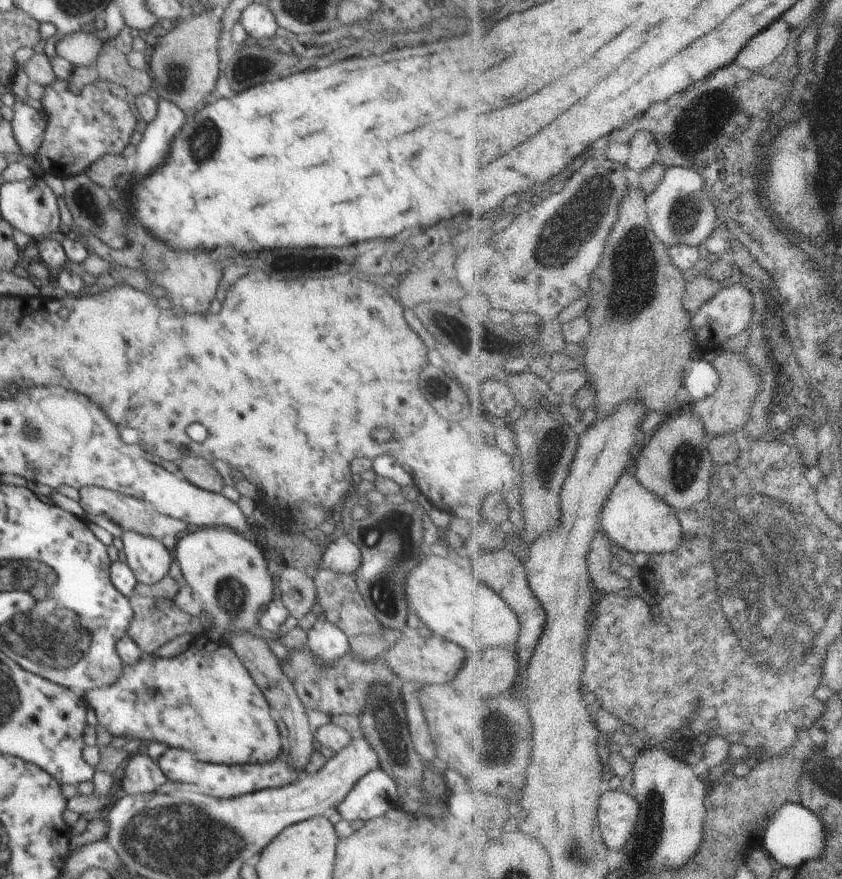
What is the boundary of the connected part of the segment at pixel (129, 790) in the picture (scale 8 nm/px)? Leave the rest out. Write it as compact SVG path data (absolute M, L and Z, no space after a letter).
M134 753L124 768L122 790L127 795L146 794L156 792L167 781L157 760L148 754Z

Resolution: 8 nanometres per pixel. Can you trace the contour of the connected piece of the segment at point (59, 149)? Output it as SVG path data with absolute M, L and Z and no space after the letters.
M61 78L44 86L44 96L40 102L48 122L44 140L34 157L48 174L48 182L50 178L65 178L85 172L89 165L105 156L125 154L140 117L134 114L125 96L121 90L118 92L99 85L86 85L78 95L72 94L69 80Z

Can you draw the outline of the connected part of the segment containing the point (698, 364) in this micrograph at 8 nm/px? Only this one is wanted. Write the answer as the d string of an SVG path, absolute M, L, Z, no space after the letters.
M706 360L693 361L685 372L685 387L695 402L714 396L722 386L720 371Z

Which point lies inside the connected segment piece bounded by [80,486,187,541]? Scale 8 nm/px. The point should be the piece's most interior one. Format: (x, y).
(129, 514)

